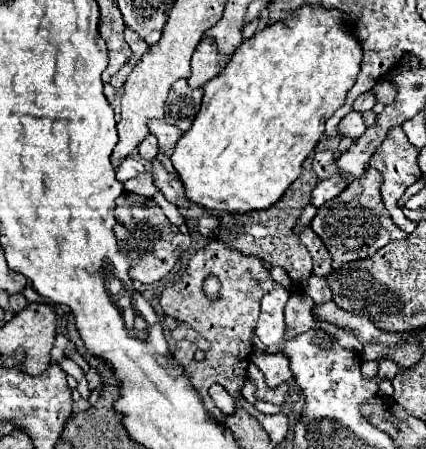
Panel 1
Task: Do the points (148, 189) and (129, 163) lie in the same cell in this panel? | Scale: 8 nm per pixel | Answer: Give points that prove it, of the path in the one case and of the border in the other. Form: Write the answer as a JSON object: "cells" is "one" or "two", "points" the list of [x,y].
{"cells":"two","points":[[124,184],[126,181],[129,181],[130,179],[133,179],[137,176],[142,176],[147,172]]}

